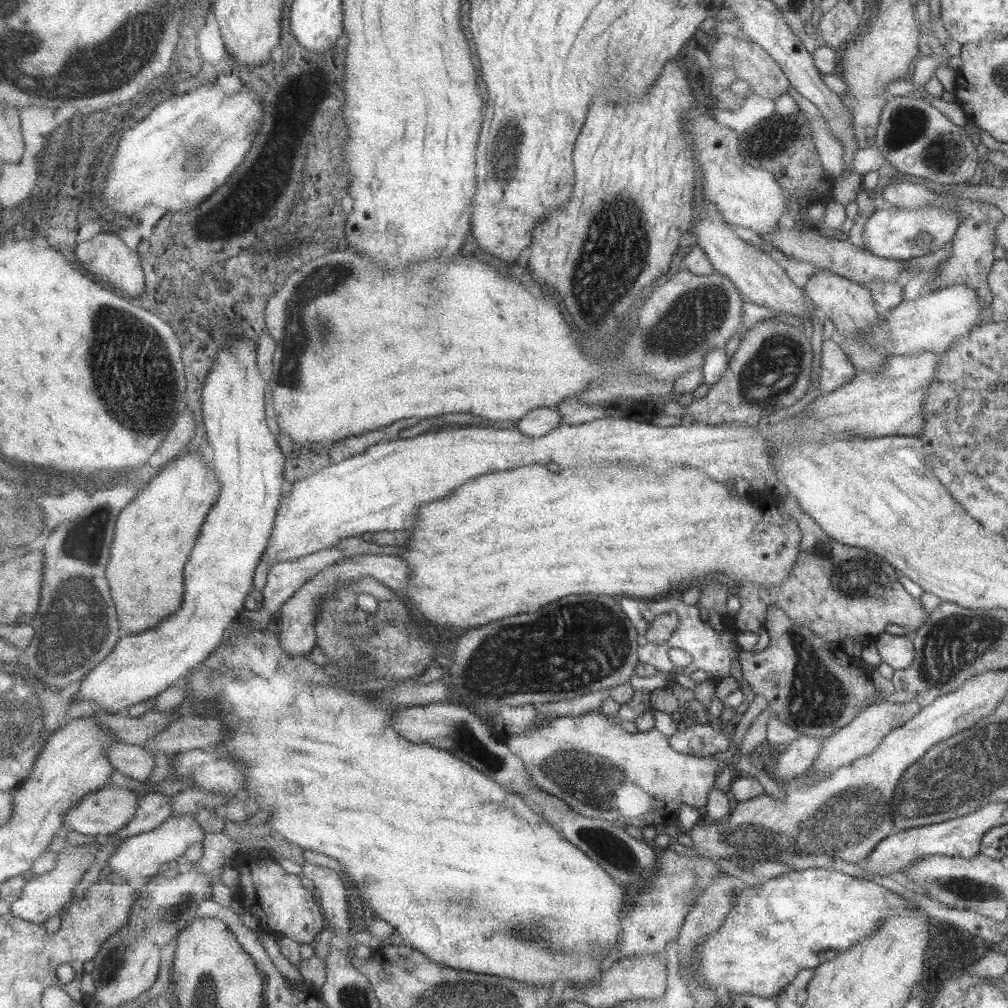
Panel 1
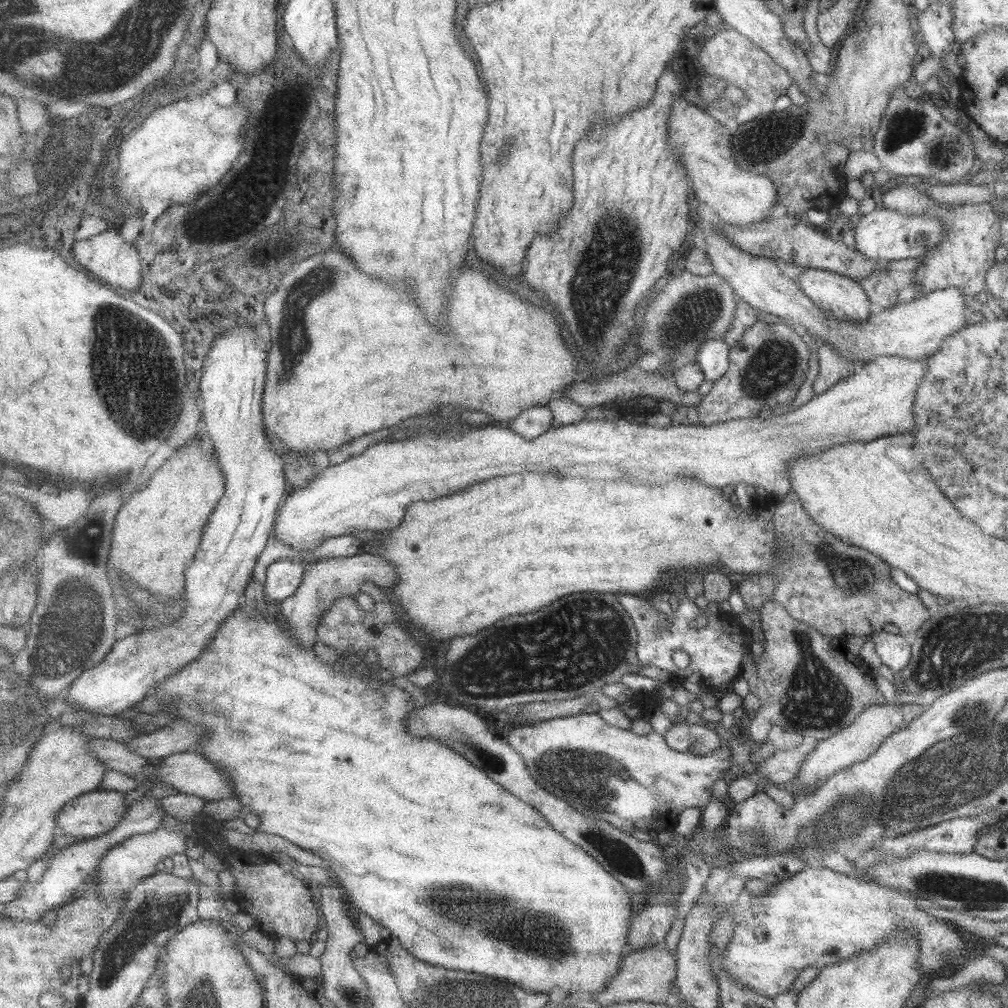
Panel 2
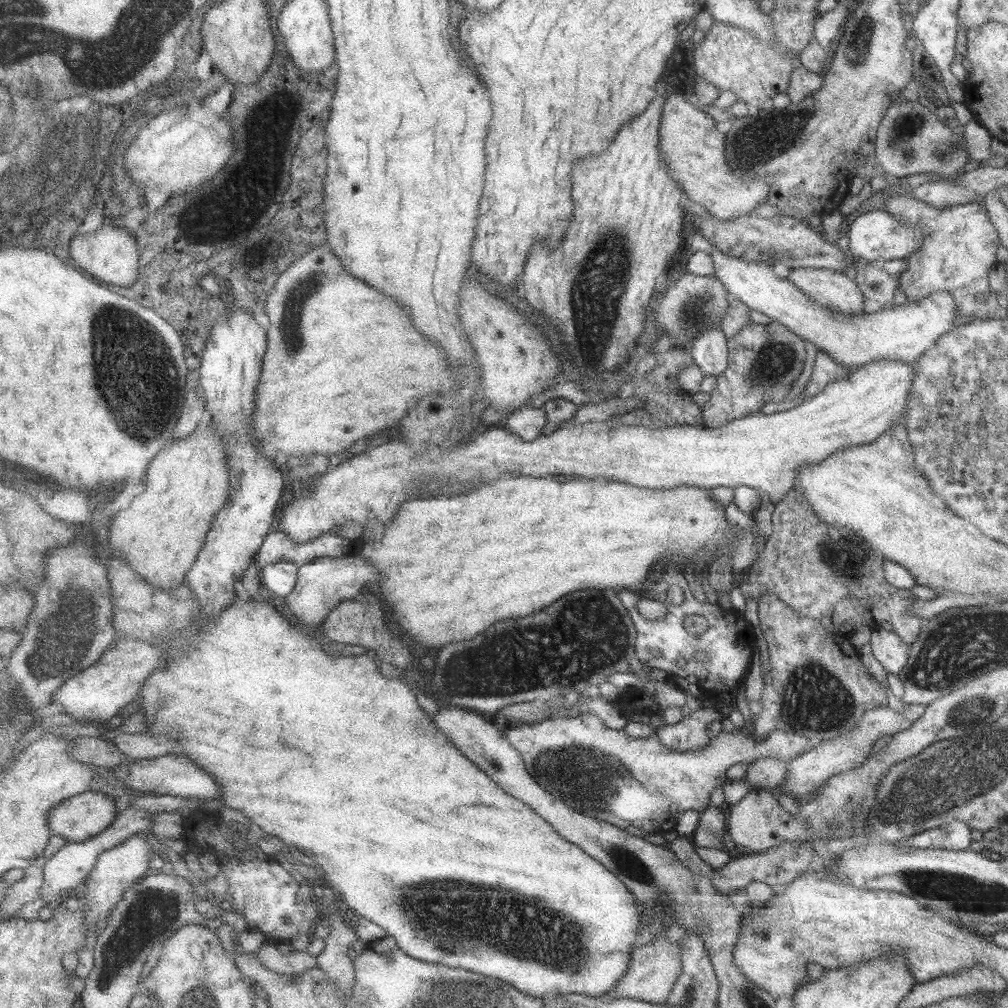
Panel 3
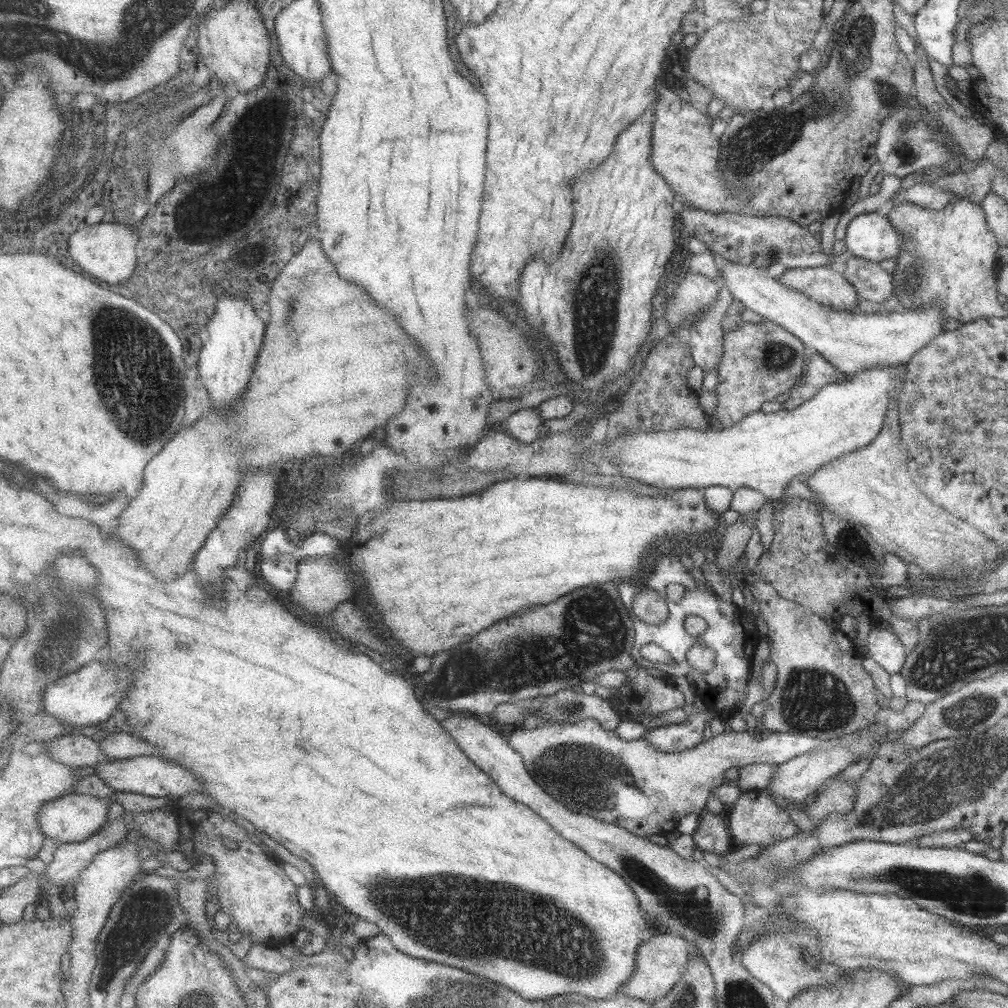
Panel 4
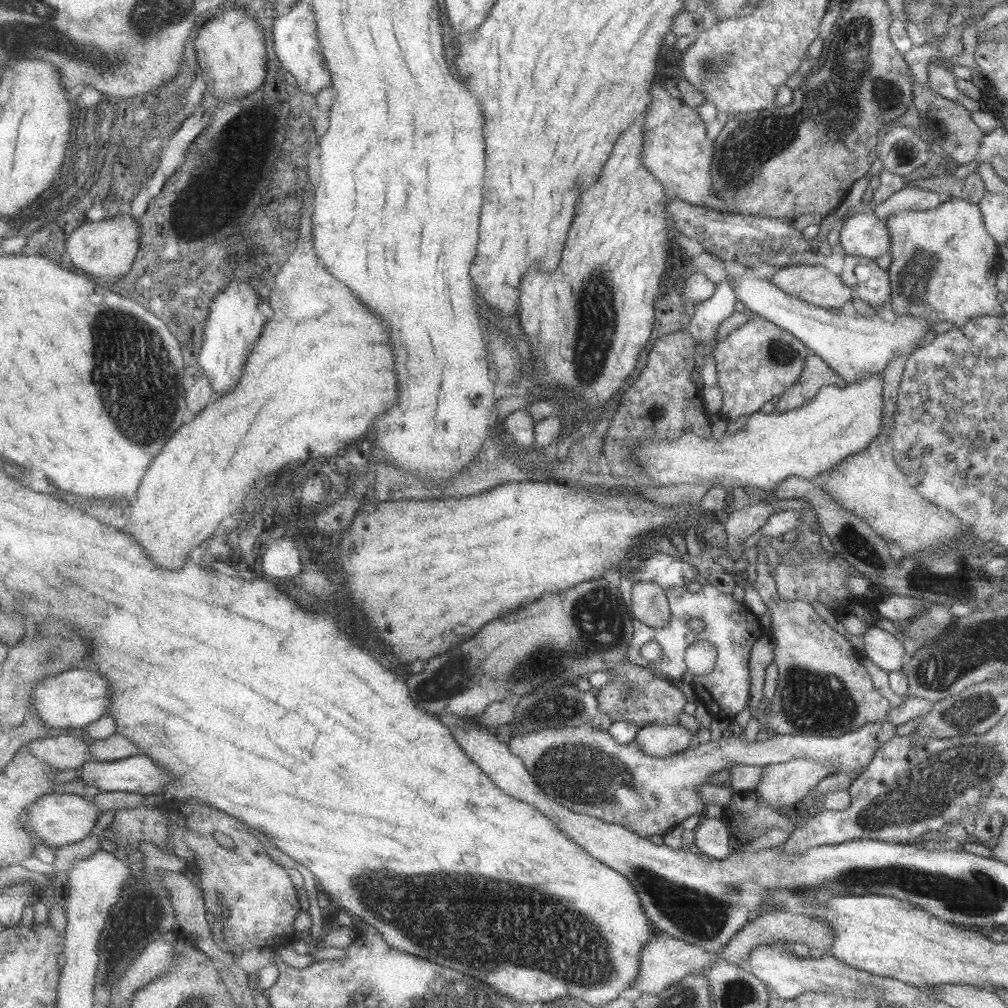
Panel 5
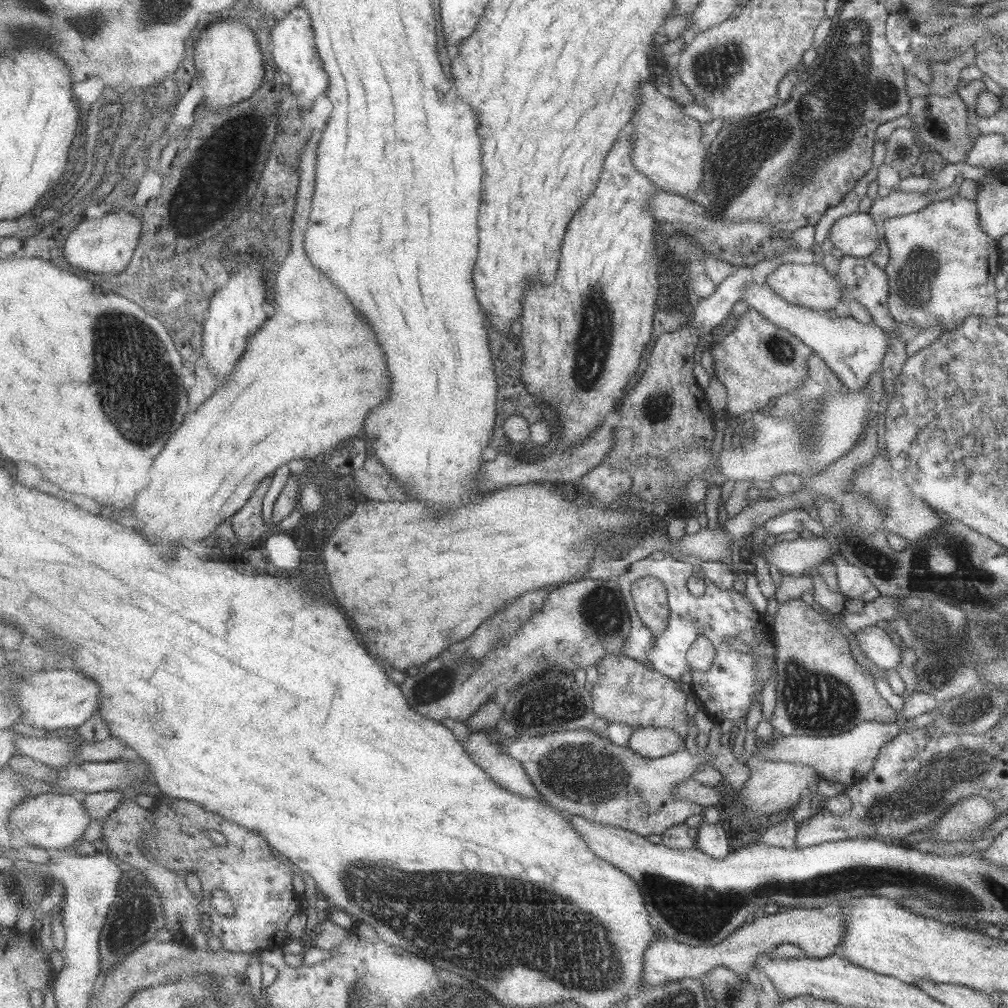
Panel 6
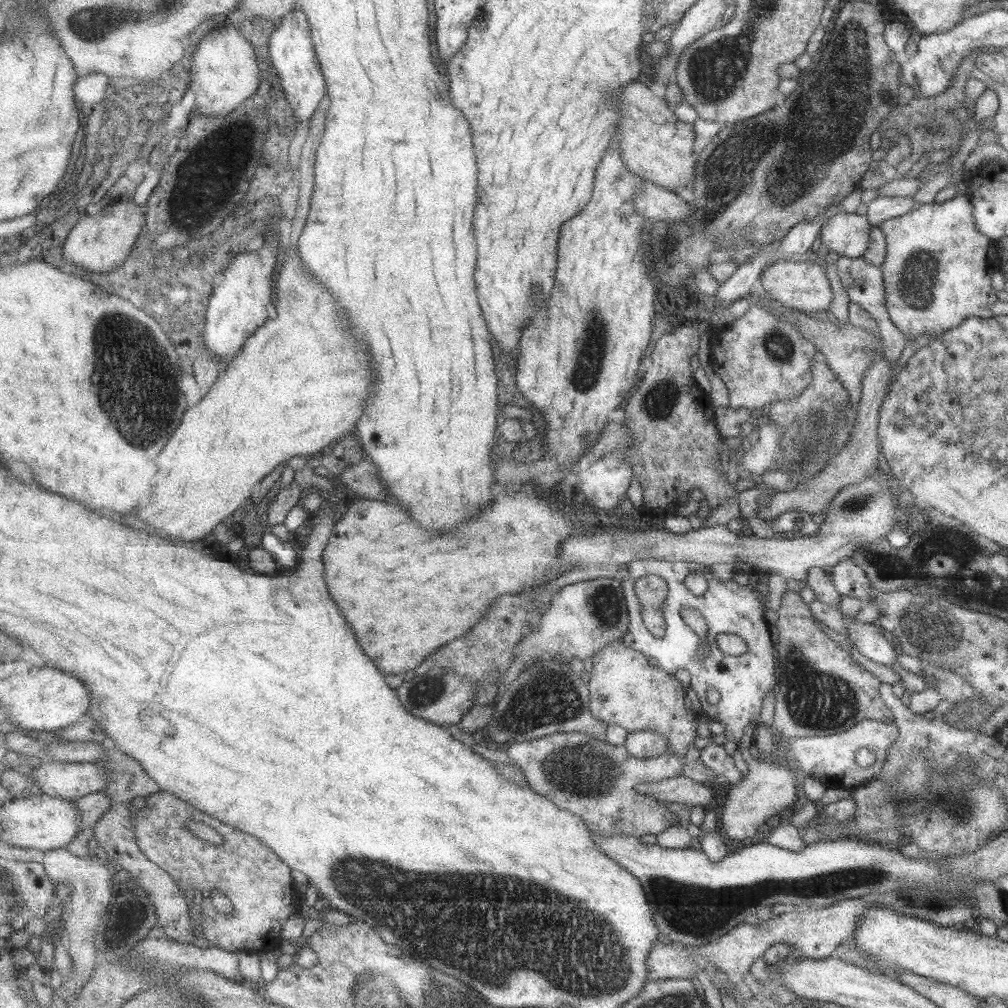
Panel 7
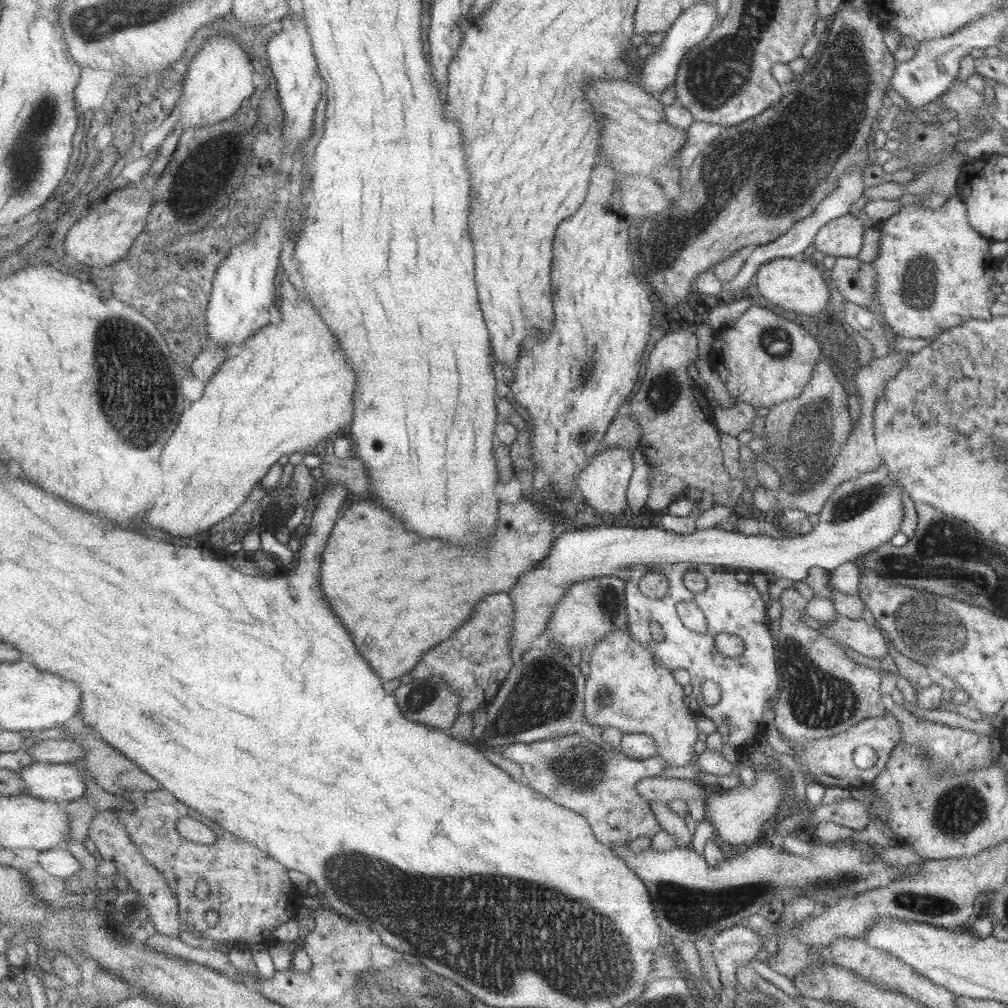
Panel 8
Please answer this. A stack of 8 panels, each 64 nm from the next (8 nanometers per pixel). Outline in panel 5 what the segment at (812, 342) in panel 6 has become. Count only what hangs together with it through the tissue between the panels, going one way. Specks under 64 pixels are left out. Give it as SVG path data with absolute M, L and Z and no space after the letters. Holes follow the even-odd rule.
M746 267L741 275L728 274L728 278L731 278L735 299L742 304L743 310L751 311L792 334L831 370L841 375L846 383L861 381L871 373L881 372L891 356L909 356L929 332L929 324L923 317L876 314L865 318L856 313L845 316L840 309L809 305L781 291L768 278L759 279L750 267Z

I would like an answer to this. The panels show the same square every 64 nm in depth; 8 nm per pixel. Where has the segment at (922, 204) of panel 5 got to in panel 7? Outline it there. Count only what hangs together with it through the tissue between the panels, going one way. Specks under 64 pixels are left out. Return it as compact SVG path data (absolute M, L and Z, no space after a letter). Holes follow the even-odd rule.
M881 196L875 197L866 205L865 216L867 221L869 221L869 225L878 227L883 221L889 220L889 218L895 218L897 215L910 212L919 203L917 203L913 196L895 196L894 198L891 196Z

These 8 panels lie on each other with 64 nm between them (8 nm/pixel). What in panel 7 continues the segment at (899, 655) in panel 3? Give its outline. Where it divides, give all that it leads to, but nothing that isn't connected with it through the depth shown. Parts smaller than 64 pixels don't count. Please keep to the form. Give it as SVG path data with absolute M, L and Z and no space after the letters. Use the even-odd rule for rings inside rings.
M846 618L845 622L847 631L845 636L849 636L863 657L885 667L891 667L896 662L899 654L897 647L880 627L865 622L853 622Z

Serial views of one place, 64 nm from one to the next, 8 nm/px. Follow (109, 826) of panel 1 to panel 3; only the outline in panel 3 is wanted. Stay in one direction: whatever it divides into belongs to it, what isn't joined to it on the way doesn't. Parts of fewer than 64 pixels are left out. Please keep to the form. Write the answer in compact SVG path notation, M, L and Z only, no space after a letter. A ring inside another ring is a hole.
M85 791L49 810L49 829L71 842L88 841L115 822L115 812L115 797Z

